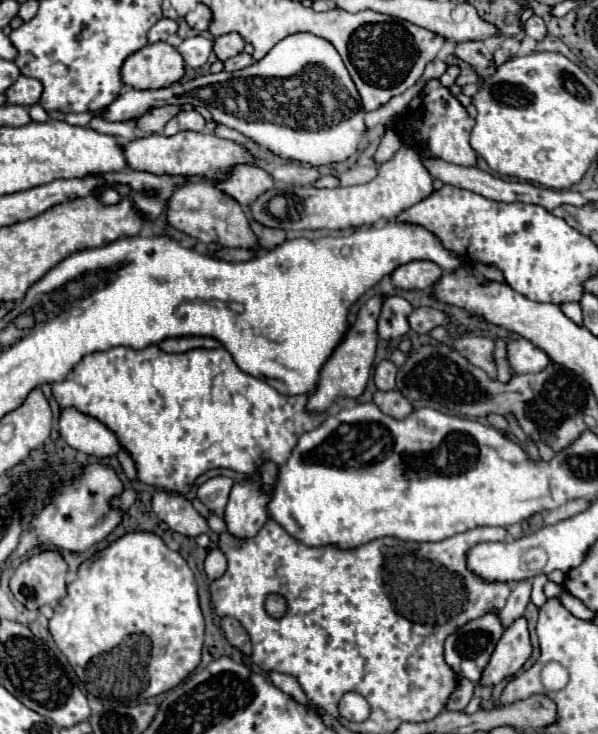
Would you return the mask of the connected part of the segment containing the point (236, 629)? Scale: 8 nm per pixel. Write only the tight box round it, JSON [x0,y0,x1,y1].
[221,616,251,656]

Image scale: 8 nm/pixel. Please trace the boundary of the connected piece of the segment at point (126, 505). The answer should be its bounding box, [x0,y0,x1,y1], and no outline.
[111,488,137,510]

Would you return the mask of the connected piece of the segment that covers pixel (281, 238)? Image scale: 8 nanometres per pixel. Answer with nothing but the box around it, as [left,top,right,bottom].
[251,222,287,250]

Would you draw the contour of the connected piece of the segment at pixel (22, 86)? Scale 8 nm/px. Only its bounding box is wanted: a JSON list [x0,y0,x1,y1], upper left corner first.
[5,76,43,106]

